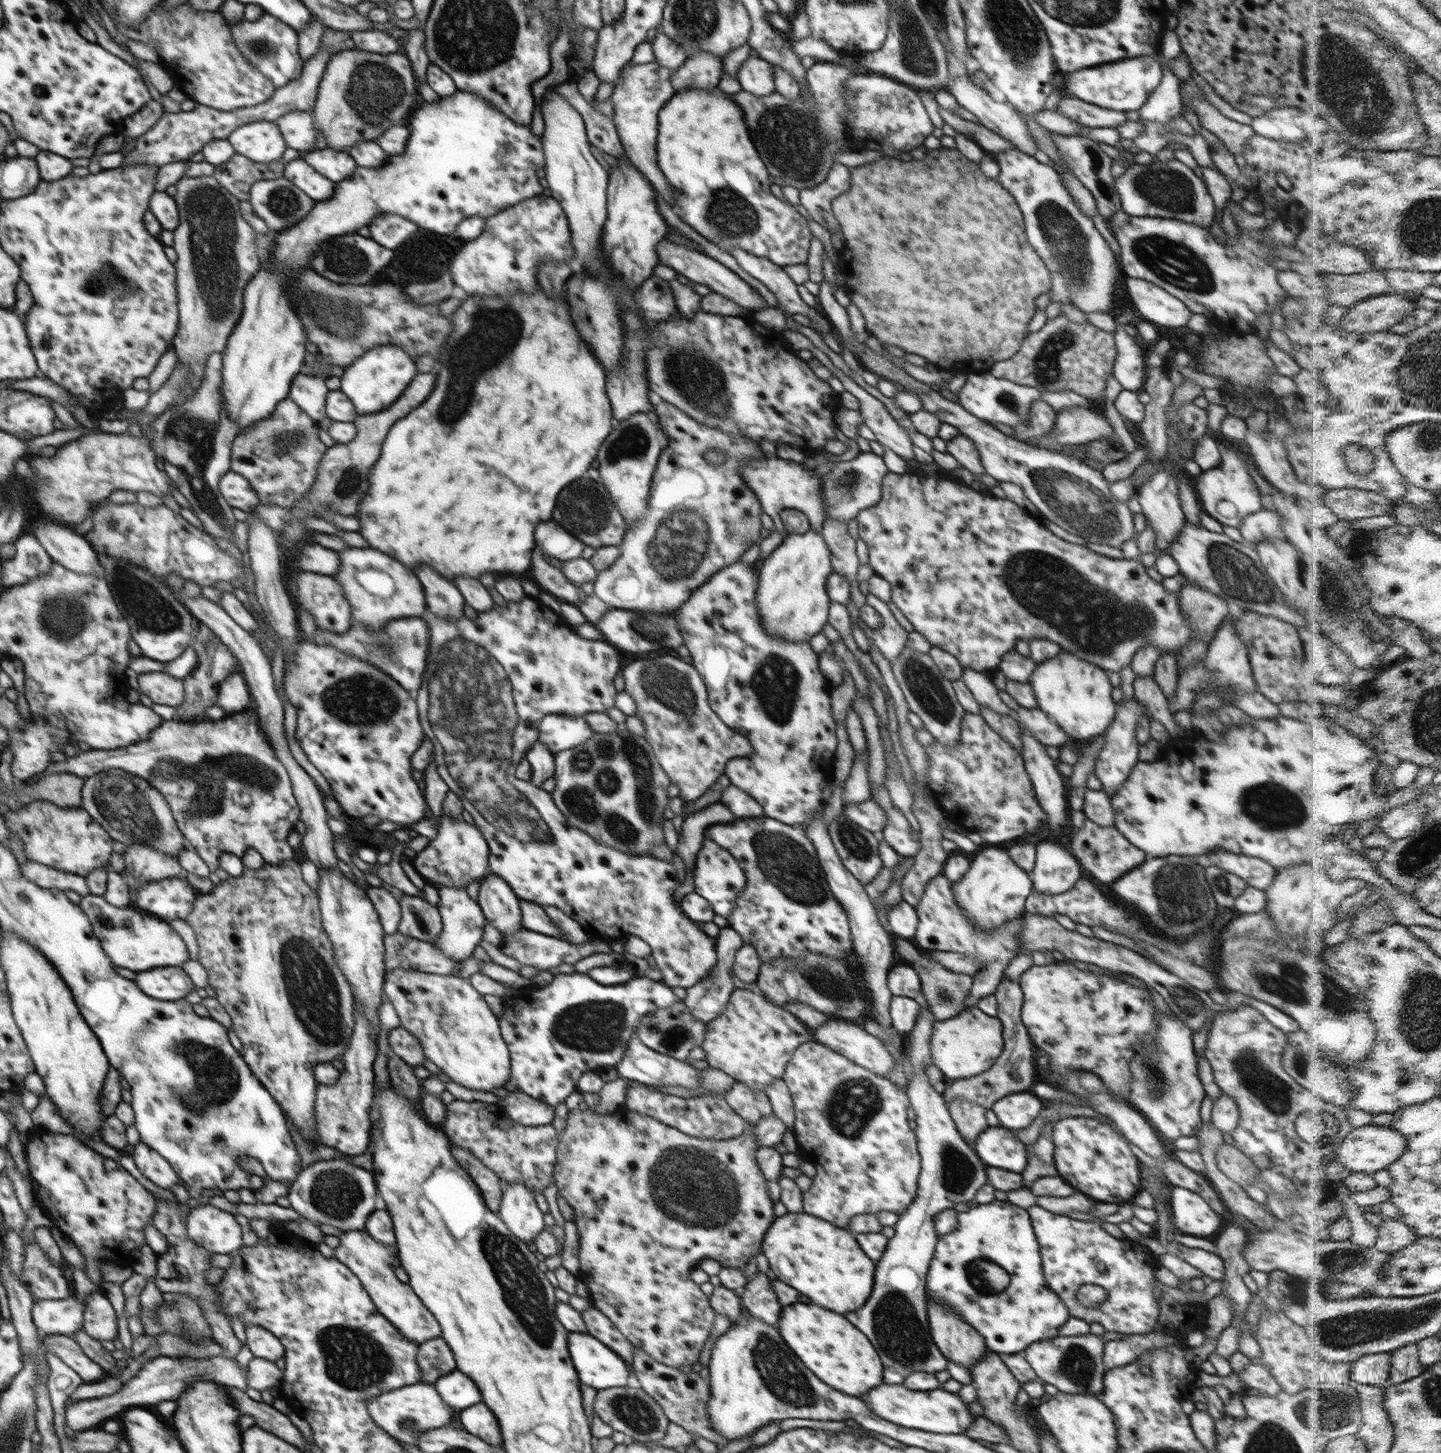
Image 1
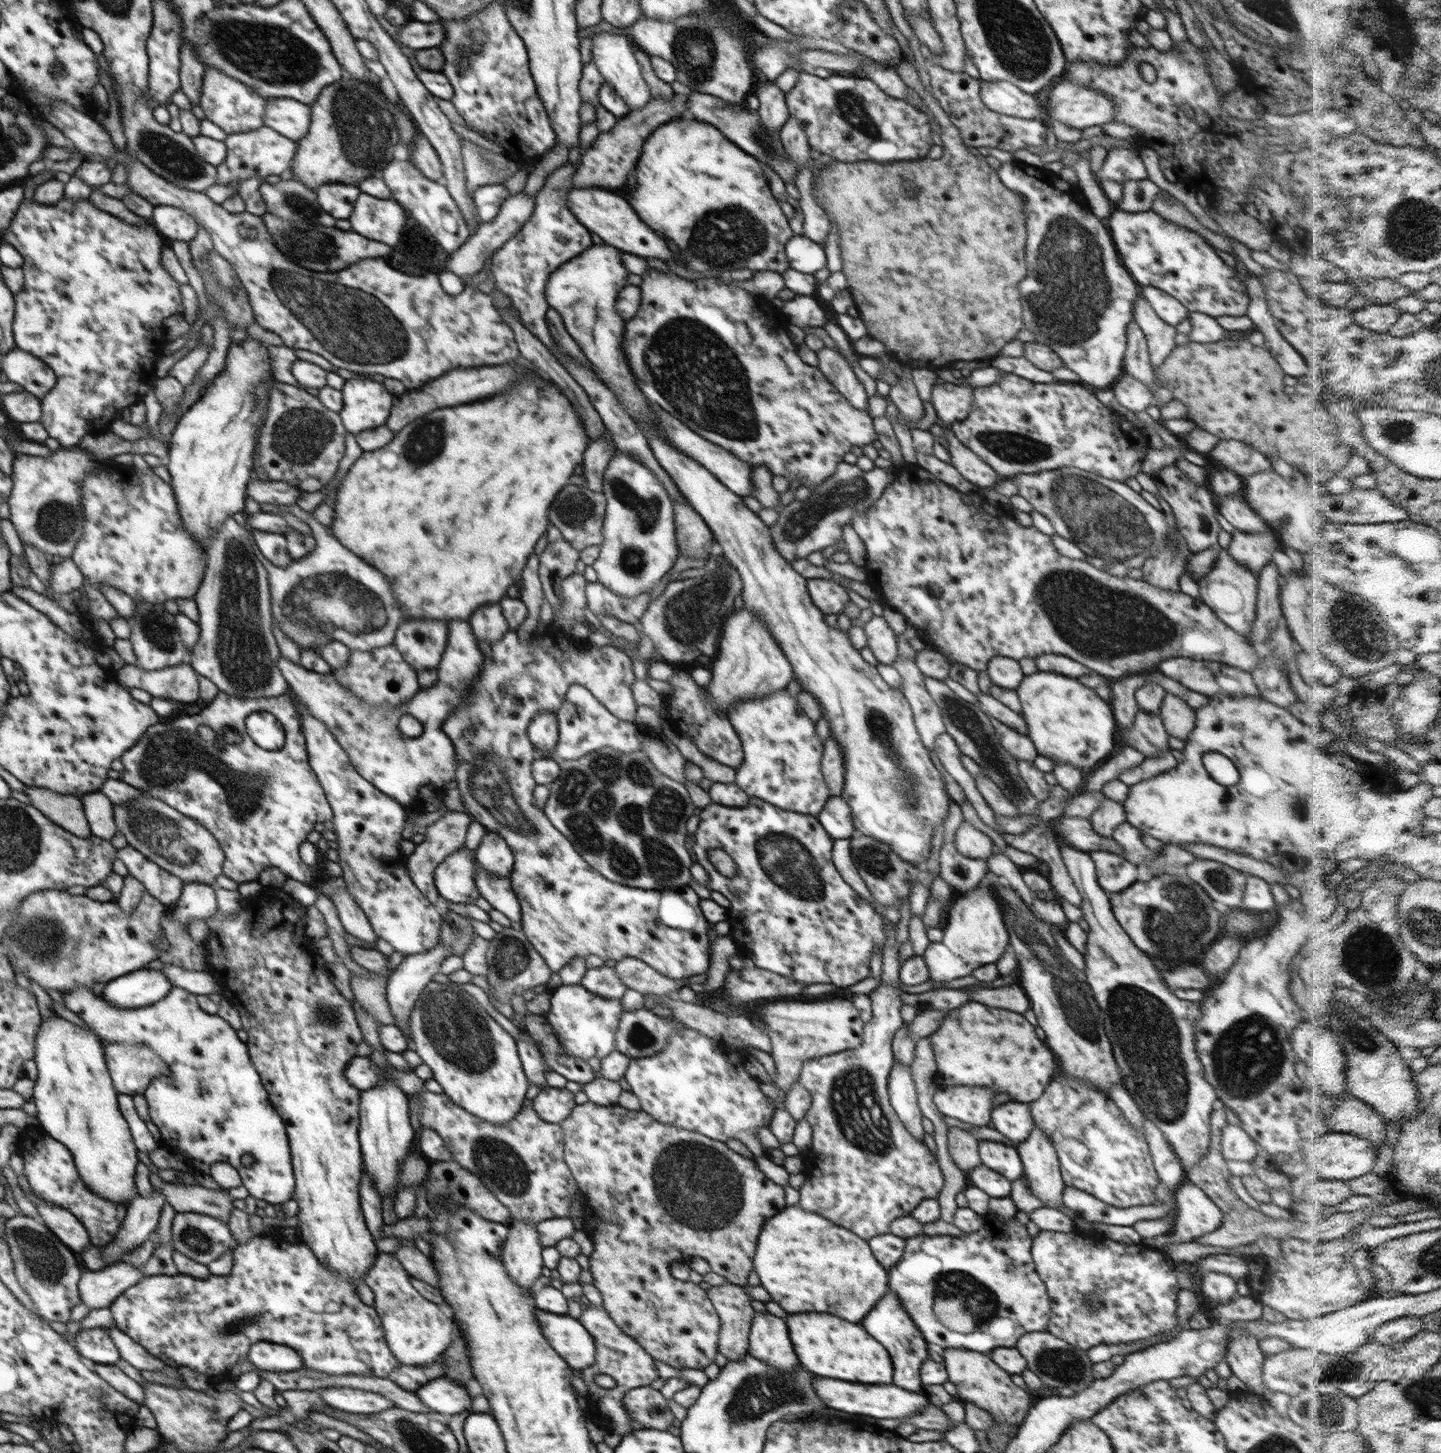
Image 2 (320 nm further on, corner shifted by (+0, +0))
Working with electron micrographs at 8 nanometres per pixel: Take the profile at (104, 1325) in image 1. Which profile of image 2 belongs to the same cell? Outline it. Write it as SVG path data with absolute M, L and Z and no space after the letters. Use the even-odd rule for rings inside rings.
M102 1326L80 1329L74 1338L75 1349L87 1363L115 1365L120 1361L119 1350Z

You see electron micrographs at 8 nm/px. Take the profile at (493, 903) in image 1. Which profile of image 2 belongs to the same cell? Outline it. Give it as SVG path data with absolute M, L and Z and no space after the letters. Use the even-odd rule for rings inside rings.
M488 830L475 850L475 860L499 877L510 877L515 863L514 855L504 838Z

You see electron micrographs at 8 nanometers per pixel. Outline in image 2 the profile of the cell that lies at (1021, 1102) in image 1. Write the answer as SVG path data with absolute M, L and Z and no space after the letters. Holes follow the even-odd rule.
M1012 1100L997 1107L994 1106L991 1121L998 1132L1015 1144L1024 1142L1035 1126L1029 1103Z

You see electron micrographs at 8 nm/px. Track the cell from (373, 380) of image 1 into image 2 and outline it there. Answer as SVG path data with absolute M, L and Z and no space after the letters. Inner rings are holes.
M366 377L358 379L345 379L342 387L343 407L339 413L344 429L354 436L364 430L374 429L386 425L391 408L395 404L396 397L386 390L384 383L368 379Z

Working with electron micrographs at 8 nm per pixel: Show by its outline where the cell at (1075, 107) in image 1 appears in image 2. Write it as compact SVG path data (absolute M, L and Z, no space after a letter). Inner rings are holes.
M982 81L980 92L982 102L994 112L1044 122L1048 119L1045 107L1011 82Z

